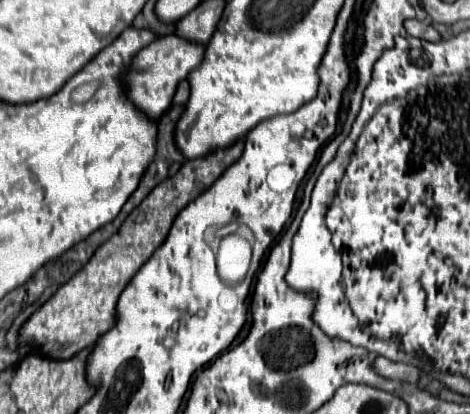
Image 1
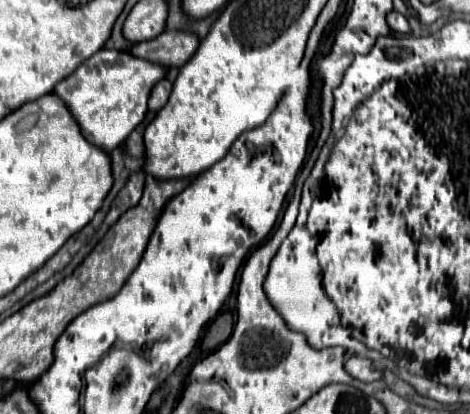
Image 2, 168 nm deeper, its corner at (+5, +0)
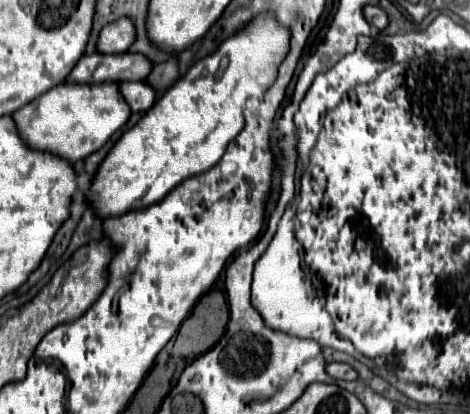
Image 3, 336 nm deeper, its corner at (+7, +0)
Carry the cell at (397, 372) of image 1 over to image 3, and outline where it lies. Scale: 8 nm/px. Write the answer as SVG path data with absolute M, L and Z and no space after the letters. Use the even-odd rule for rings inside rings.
M343 362L327 364L327 374L333 376L333 378L339 378L339 380L357 380L359 378L357 370L349 364L343 364Z

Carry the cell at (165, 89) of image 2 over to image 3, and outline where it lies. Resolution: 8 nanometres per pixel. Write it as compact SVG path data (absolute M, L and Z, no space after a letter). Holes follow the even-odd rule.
M123 82L121 94L133 112L147 112L155 104L155 90L147 82Z

